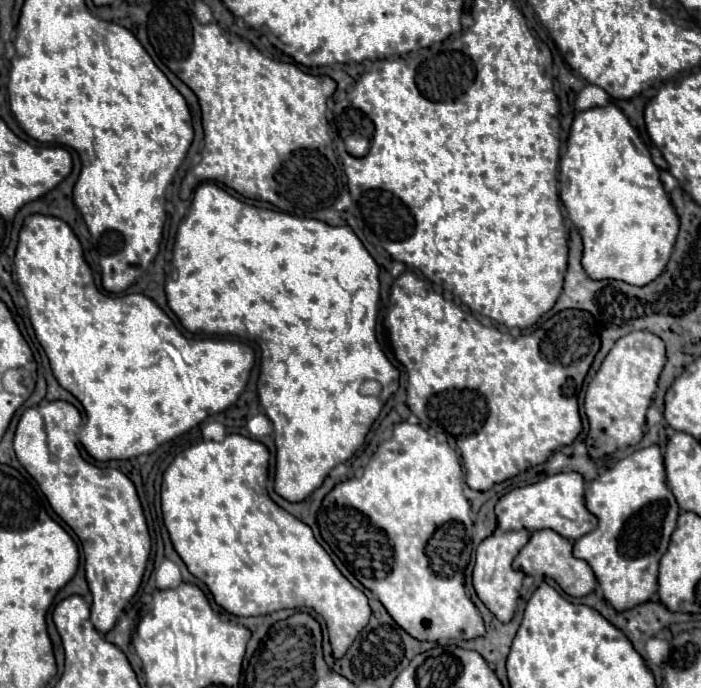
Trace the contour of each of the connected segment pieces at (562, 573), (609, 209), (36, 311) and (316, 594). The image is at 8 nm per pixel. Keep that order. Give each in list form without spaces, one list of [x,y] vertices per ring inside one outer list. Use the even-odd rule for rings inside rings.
[[[540,529],[530,535],[530,541],[522,547],[518,557],[514,559],[514,567],[522,569],[528,575],[544,575],[552,577],[568,595],[572,597],[584,597],[596,589],[596,577],[592,567],[584,559],[576,559],[572,555],[572,541],[558,535],[552,529]]]
[[[614,103],[580,111],[570,135],[560,161],[560,199],[582,233],[584,269],[592,279],[650,283],[666,267],[680,227],[650,151],[638,149],[634,127]]]
[[[28,215],[24,219],[24,227],[20,231],[20,241],[18,241],[18,249],[16,249],[16,257],[14,257],[14,269],[22,287],[22,293],[28,301],[28,309],[30,309],[30,321],[32,327],[36,331],[36,337],[40,341],[40,345],[44,347],[48,359],[50,359],[50,367],[58,379],[58,383],[70,391],[84,407],[86,411],[86,425],[80,431],[80,443],[86,447],[86,451],[98,459],[98,461],[110,461],[110,459],[130,459],[142,453],[152,453],[156,447],[160,447],[162,443],[190,431],[194,425],[202,423],[206,417],[224,411],[226,407],[230,407],[240,393],[244,391],[248,379],[250,379],[250,371],[254,367],[254,349],[242,341],[234,341],[234,339],[186,339],[180,331],[176,331],[172,325],[172,319],[146,295],[140,293],[130,293],[130,295],[120,295],[120,297],[110,297],[98,291],[98,287],[94,285],[94,277],[92,277],[92,269],[84,259],[82,253],[82,245],[78,241],[78,237],[74,235],[74,231],[70,229],[70,225],[58,217],[50,217],[50,215]]]
[[[228,435],[220,443],[202,441],[182,451],[166,469],[162,481],[166,529],[188,571],[208,585],[222,609],[242,617],[268,615],[294,607],[314,609],[326,619],[334,657],[340,659],[370,621],[372,609],[368,597],[340,573],[324,547],[314,539],[312,529],[270,499],[266,491],[268,457],[270,453],[264,443],[244,435]]]

